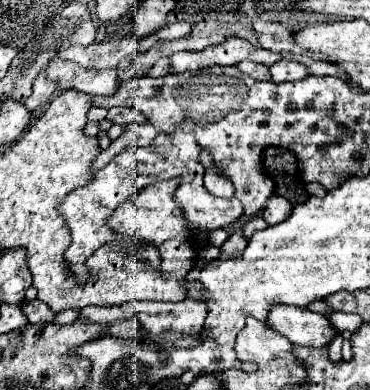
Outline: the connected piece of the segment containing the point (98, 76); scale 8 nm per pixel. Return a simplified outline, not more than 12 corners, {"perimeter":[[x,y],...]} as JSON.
{"perimeter":[[53,59],[47,79],[59,91],[111,95],[115,69],[83,69],[73,61]]}

